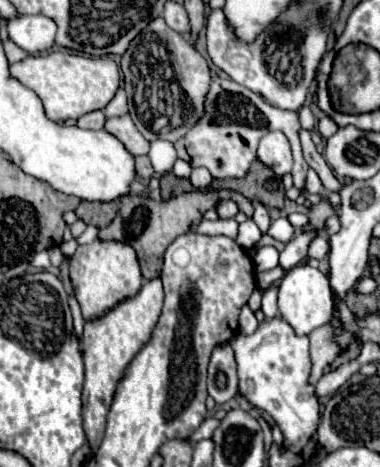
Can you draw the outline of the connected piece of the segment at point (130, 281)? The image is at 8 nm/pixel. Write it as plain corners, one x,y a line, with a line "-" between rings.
94,240
92,244
78,246
74,256
70,258
70,282
84,318
100,318
114,304
128,296
134,296
140,290
142,274
136,252
130,244
120,244
114,240

